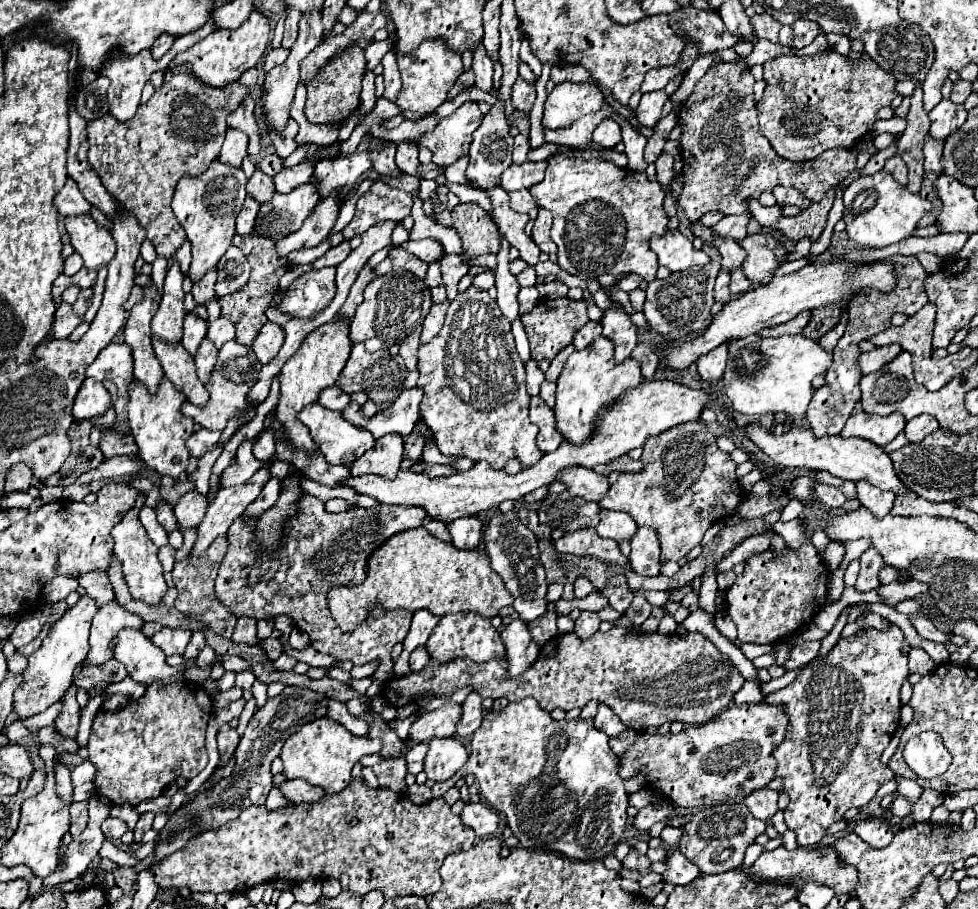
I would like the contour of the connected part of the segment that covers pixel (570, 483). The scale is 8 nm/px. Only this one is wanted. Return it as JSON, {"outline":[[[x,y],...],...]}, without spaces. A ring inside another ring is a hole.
{"outline":[[[580,466],[568,468],[566,472],[562,472],[560,482],[564,482],[568,486],[568,492],[572,496],[580,496],[580,498],[592,500],[592,502],[598,502],[610,490],[608,476],[596,474],[594,470],[580,468]]]}

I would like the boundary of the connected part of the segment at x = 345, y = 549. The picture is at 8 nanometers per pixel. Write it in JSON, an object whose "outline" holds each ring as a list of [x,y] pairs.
{"outline":[[[302,494],[298,512],[288,520],[286,528],[282,528],[284,542],[276,550],[260,550],[258,542],[254,540],[256,520],[242,520],[240,516],[228,530],[230,546],[216,578],[216,596],[238,618],[248,616],[260,620],[280,614],[290,616],[294,626],[312,638],[312,646],[318,652],[330,654],[336,660],[350,660],[354,664],[380,660],[374,678],[386,680],[392,672],[390,652],[408,634],[412,612],[404,608],[390,612],[386,608],[374,606],[368,620],[362,622],[362,626],[358,626],[352,634],[346,634],[334,622],[326,600],[330,588],[362,584],[370,552],[374,552],[374,548],[384,544],[390,536],[422,526],[426,516],[428,514],[424,508],[394,504],[378,504],[376,508],[350,508],[348,512],[330,514],[324,510],[322,500]]]}

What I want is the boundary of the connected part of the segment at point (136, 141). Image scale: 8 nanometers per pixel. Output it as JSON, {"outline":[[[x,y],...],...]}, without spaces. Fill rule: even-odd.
{"outline":[[[186,64],[174,66],[166,72],[164,84],[156,88],[152,98],[146,104],[140,104],[136,116],[128,122],[118,122],[110,114],[88,122],[88,162],[98,172],[104,188],[124,206],[128,208],[136,218],[138,224],[146,230],[148,240],[156,246],[156,252],[160,256],[174,256],[174,252],[184,242],[186,234],[180,222],[176,220],[170,202],[174,196],[174,188],[182,176],[198,176],[202,174],[210,162],[218,158],[218,152],[222,148],[224,136],[226,136],[226,116],[238,108],[238,104],[246,98],[248,88],[240,82],[226,84],[226,88],[206,88]]]}

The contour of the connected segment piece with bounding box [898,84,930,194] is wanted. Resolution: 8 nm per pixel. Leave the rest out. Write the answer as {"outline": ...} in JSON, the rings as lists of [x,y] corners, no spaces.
{"outline":[[[922,84],[916,86],[914,94],[910,96],[910,112],[906,116],[906,130],[898,138],[898,156],[904,158],[908,166],[908,190],[912,194],[920,192],[920,184],[924,178],[924,156],[922,156],[922,144],[930,128],[928,114],[922,108]]]}

